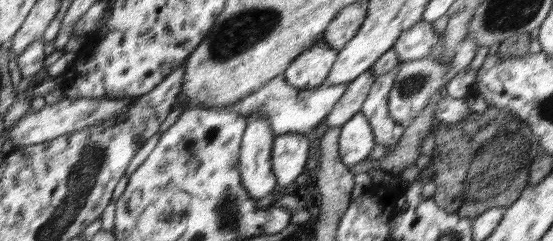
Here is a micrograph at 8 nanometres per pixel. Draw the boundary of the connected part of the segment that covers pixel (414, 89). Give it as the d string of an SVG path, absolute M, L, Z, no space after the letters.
M469 35L458 43L456 54L453 56L450 64L444 66L432 60L431 57L422 57L419 59L400 62L398 72L395 74L393 87L389 91L389 118L395 119L395 122L411 122L433 98L436 91L444 86L456 73L465 69L475 57L478 45L476 45L476 37Z

